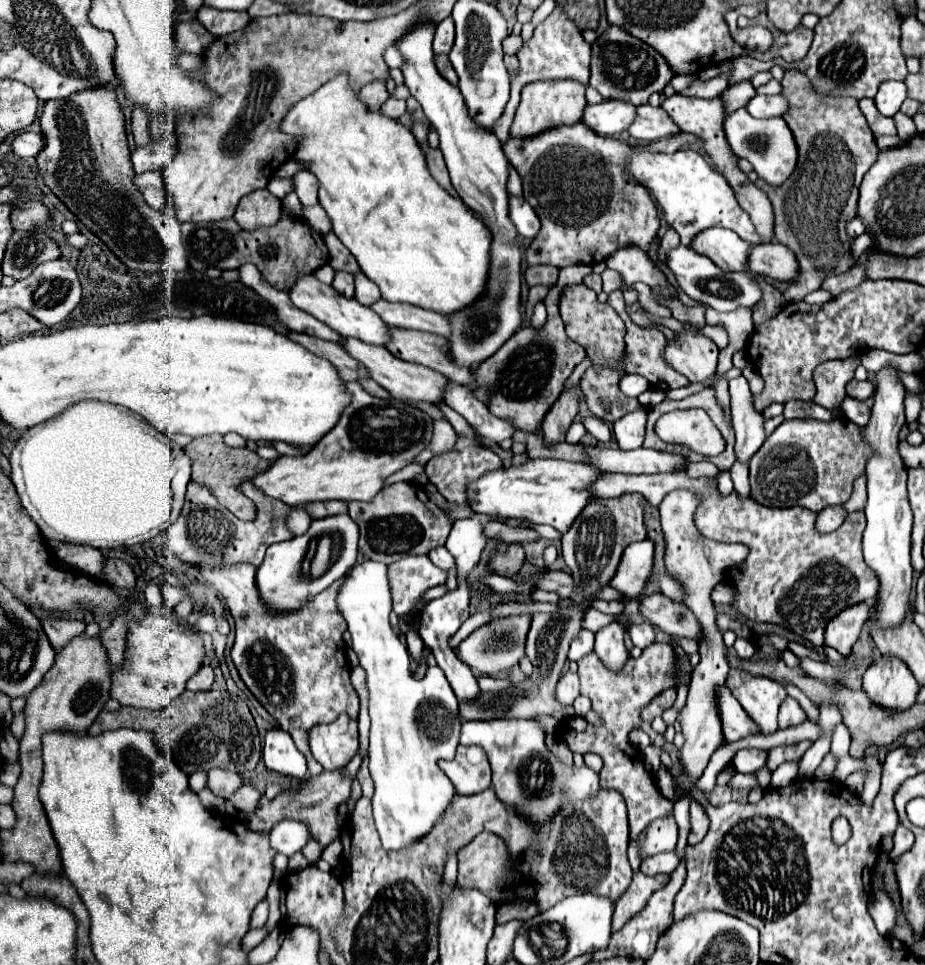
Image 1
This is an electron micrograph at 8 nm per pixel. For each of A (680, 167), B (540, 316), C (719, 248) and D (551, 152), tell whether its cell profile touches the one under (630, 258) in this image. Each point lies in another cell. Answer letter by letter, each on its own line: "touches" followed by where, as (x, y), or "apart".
A: apart
B: apart
C: apart
D: touches (626, 245)

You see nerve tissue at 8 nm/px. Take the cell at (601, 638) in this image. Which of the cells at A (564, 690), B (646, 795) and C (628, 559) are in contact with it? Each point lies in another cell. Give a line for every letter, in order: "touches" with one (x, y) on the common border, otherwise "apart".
A: apart
B: touches (607, 667)
C: apart

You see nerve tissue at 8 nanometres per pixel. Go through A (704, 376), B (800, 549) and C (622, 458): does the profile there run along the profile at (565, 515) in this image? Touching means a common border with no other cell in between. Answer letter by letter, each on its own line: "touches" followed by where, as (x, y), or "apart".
A: apart
B: touches (595, 482)
C: touches (595, 466)

